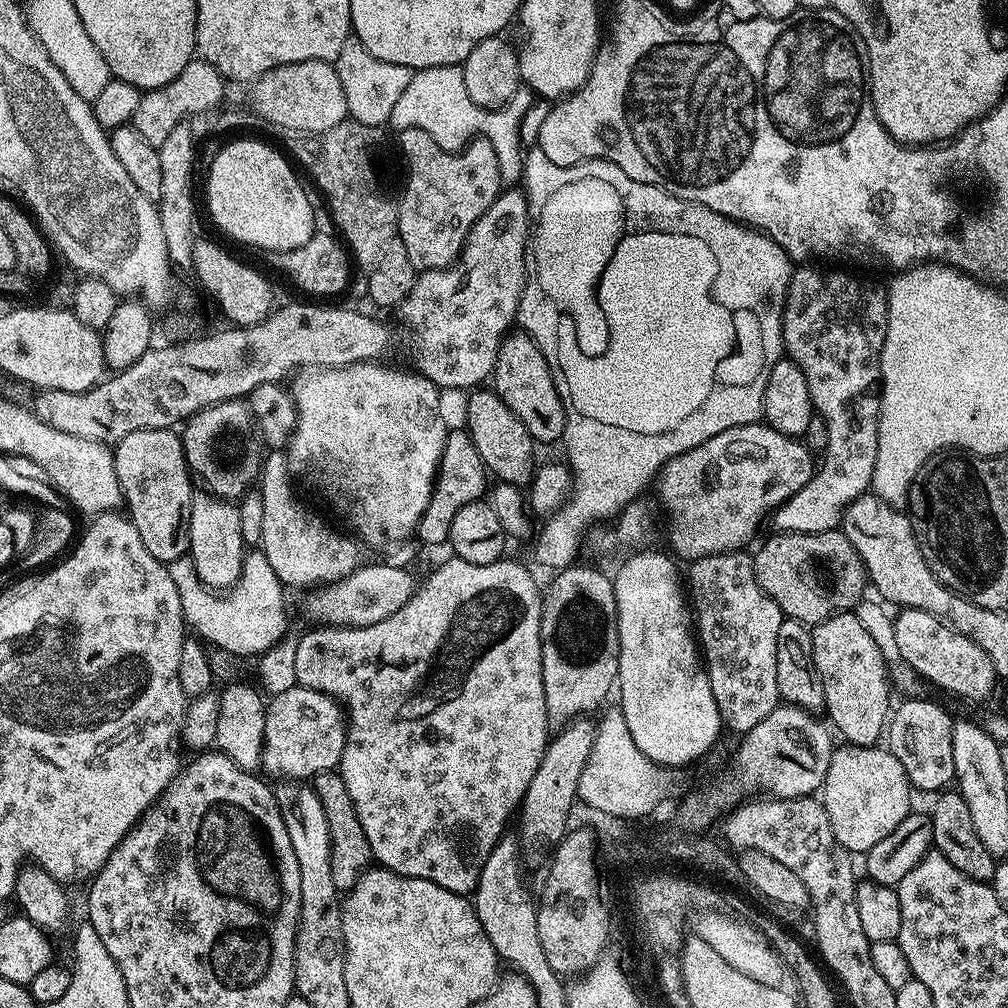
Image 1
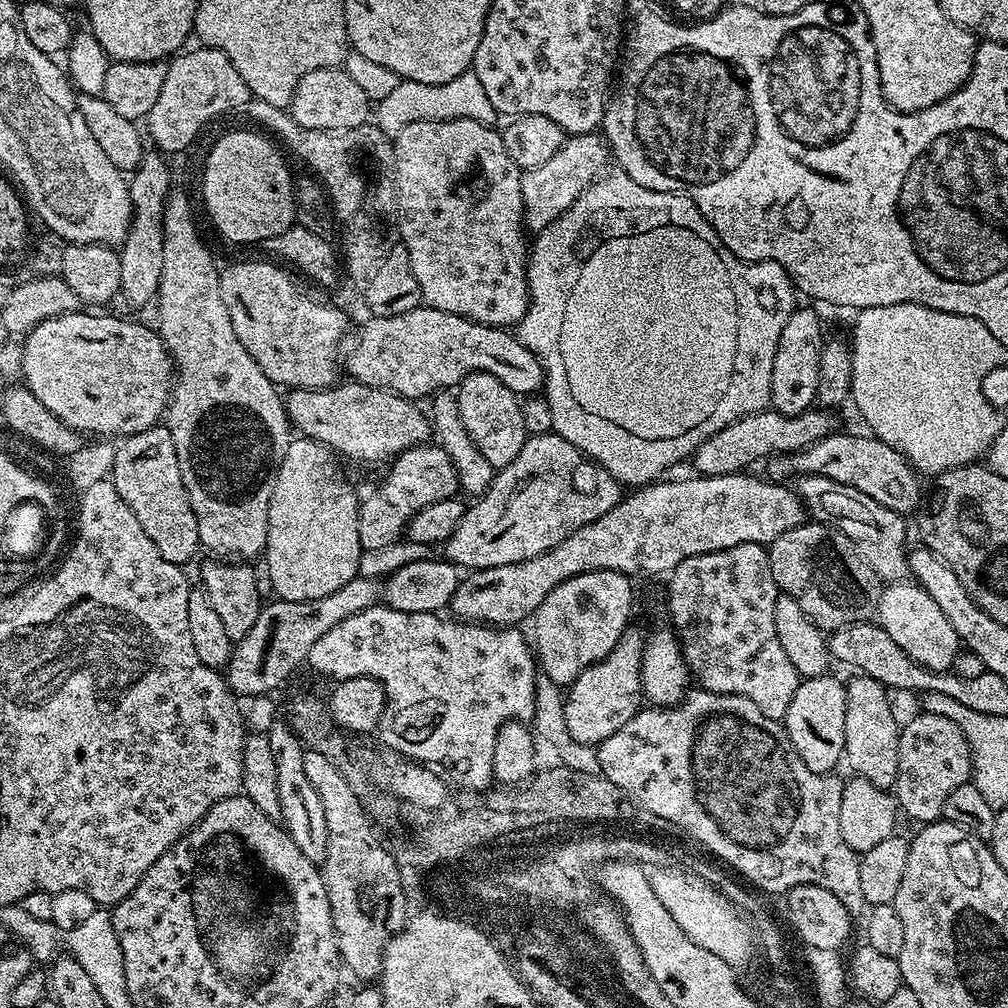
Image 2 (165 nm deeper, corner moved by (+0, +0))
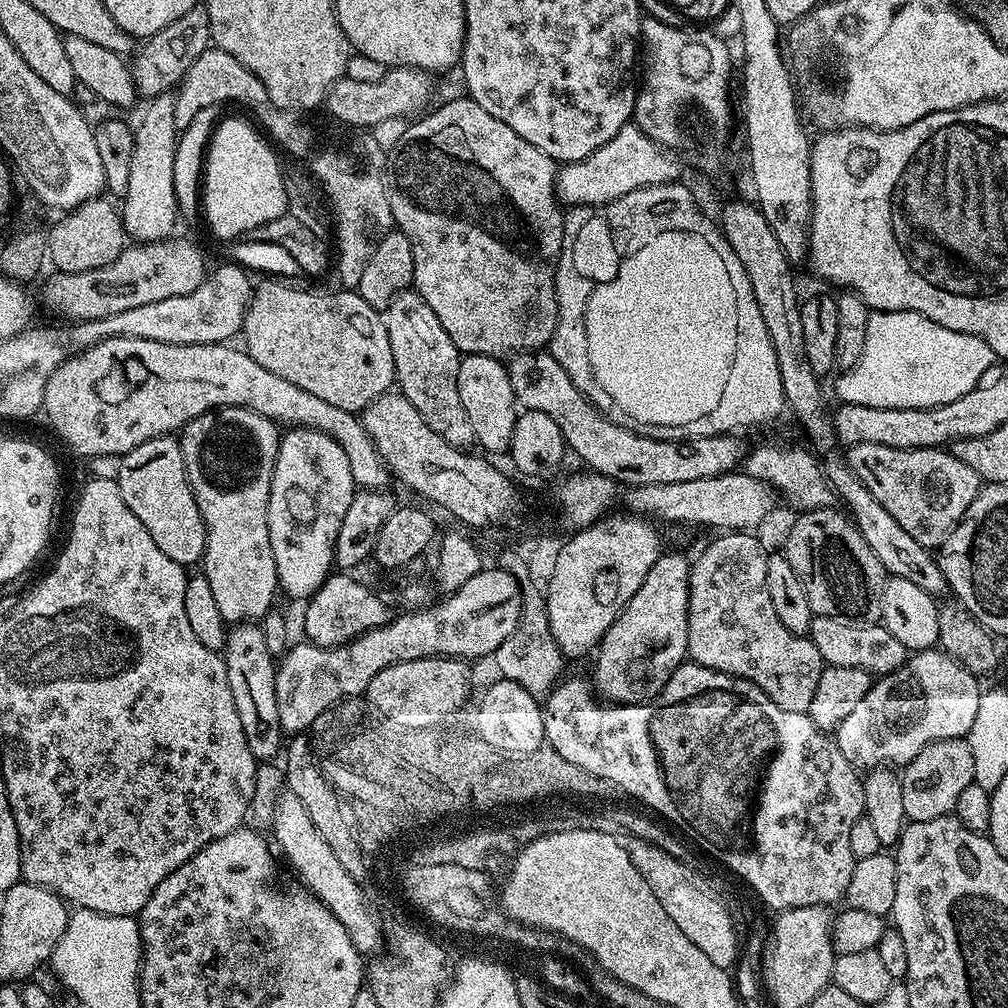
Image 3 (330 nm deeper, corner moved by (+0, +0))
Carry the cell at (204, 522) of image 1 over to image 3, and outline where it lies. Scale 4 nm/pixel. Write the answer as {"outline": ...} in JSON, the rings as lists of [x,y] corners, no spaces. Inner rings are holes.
{"outline":[[[245,622],[228,628],[228,641],[224,643],[224,665],[226,666],[226,682],[230,682],[230,694],[234,694],[234,706],[238,706],[238,718],[242,721],[242,734],[246,734],[246,742],[257,762],[268,762],[272,756],[281,751],[282,733],[278,722],[278,698],[274,698],[276,685],[277,661],[266,646],[265,635],[261,625],[256,622]]]}

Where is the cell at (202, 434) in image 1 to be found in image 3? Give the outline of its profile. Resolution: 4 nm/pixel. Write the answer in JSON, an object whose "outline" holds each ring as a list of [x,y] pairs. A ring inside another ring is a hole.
{"outline":[[[214,408],[185,424],[178,436],[188,481],[206,530],[202,575],[210,582],[210,591],[214,594],[214,602],[218,602],[222,618],[232,626],[260,622],[274,608],[272,599],[278,593],[274,550],[270,550],[268,503],[281,435],[274,421],[254,410]]]}

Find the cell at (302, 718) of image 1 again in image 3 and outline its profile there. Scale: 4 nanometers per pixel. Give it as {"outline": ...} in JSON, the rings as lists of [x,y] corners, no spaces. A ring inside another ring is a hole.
{"outline":[[[431,656],[410,662],[398,662],[382,670],[370,682],[366,693],[369,705],[379,710],[400,724],[430,724],[448,712],[453,717],[468,700],[468,691],[472,688],[472,676],[468,673],[469,665],[455,656]]]}

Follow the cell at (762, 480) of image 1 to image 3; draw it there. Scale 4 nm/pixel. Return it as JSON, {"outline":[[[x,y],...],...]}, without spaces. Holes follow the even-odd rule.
{"outline":[[[853,444],[847,449],[846,463],[848,469],[860,479],[862,486],[886,506],[886,511],[894,517],[894,522],[914,538],[924,548],[929,550],[939,549],[940,543],[948,537],[952,528],[964,517],[970,502],[979,494],[982,481],[966,462],[958,462],[951,451],[944,448],[911,448],[911,450],[902,450],[894,446],[878,446],[877,444]]]}

